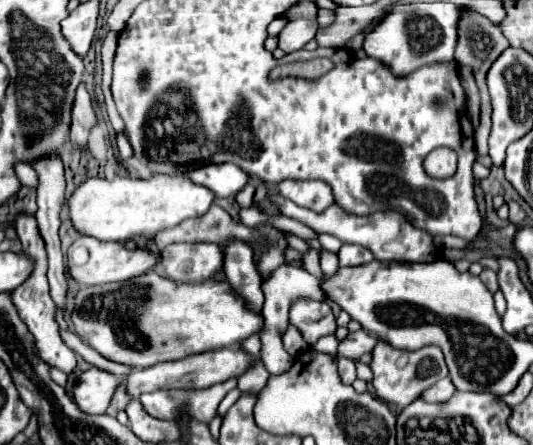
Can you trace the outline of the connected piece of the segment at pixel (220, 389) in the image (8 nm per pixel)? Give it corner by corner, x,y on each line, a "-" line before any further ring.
232,377
208,389
196,389
196,391
170,389
170,391
142,393
140,403
144,411
156,419
174,419
176,415
188,415
192,419
210,423
212,417
216,415
218,403
234,387
236,379

